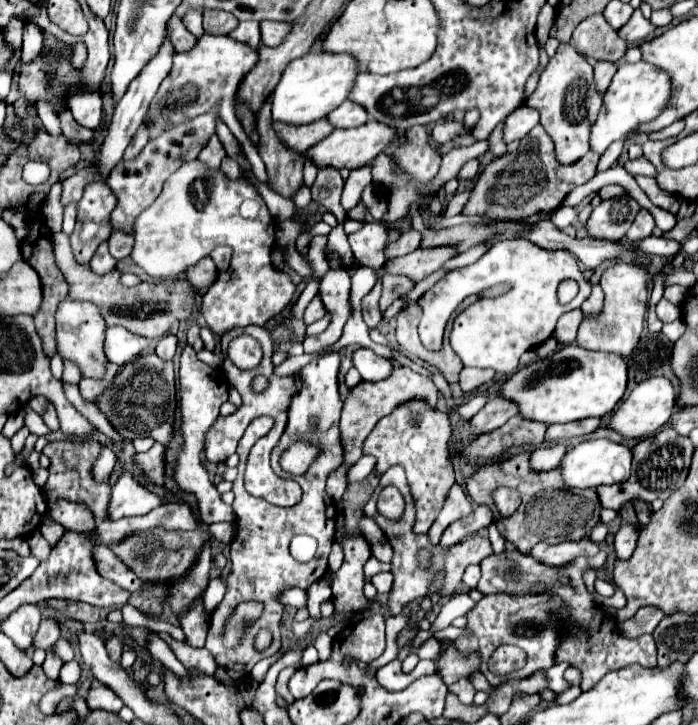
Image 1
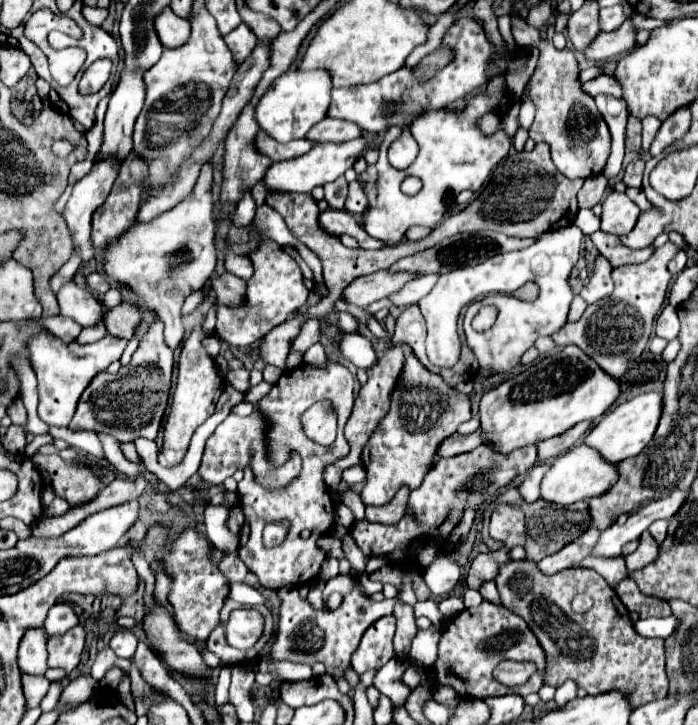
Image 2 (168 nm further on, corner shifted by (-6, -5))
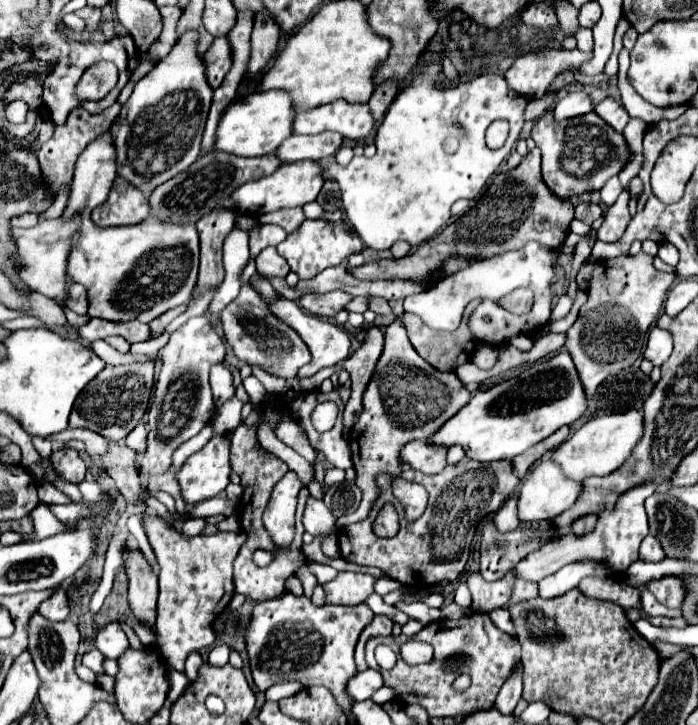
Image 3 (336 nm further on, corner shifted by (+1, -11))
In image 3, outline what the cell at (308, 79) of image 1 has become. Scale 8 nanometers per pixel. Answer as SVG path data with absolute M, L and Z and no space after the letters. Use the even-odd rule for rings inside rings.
M269 89L269 91L247 93L243 99L235 101L225 109L217 127L215 149L243 157L259 157L273 153L277 151L279 143L283 143L287 137L293 135L295 113L297 113L295 105L287 91Z

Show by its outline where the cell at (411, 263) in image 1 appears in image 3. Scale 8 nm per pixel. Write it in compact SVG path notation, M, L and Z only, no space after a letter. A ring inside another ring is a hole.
M331 291L325 295L305 295L299 305L313 313L313 315L327 315L327 317L335 317L339 311L345 309L345 305L351 301L353 297L345 291Z

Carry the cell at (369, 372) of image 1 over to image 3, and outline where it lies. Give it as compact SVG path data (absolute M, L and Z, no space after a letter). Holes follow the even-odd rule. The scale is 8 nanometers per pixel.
M281 297L281 299L279 299L277 303L273 303L269 309L271 309L275 315L279 315L281 319L285 319L285 323L291 325L291 327L301 335L301 339L305 341L305 345L307 345L309 351L311 351L311 361L299 369L299 375L297 375L295 379L289 379L289 381L287 381L287 385L285 385L285 389L283 389L283 393L281 393L283 397L289 395L289 389L291 389L291 391L299 391L299 381L301 381L303 377L311 377L311 375L317 373L319 369L337 365L339 361L345 361L345 359L351 355L351 337L349 337L349 333L347 333L343 327L337 327L337 325L325 323L325 321L319 321L319 319L315 319L315 317L311 317L311 315L305 315L305 313L297 307L295 301L287 301L285 297Z

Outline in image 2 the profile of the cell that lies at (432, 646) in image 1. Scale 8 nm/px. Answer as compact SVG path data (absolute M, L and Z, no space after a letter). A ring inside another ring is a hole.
M436 627L430 629L418 629L418 635L412 641L412 649L410 649L410 663L422 669L430 669L434 665L434 661L438 659L438 639L440 639L440 631Z

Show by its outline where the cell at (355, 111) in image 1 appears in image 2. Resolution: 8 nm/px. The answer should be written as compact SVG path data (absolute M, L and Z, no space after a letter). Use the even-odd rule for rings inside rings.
M326 117L318 125L314 125L314 129L310 129L310 133L306 133L306 139L314 141L314 143L344 143L344 141L358 137L360 133L362 133L362 129L354 123Z

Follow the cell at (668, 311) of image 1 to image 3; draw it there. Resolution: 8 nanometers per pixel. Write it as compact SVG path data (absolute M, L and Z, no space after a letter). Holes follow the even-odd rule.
M653 327L649 331L647 347L645 347L645 357L653 361L653 365L663 365L673 351L673 335L667 329Z

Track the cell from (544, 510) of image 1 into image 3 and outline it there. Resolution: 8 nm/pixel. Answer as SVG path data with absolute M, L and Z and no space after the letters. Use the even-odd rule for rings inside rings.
M487 521L487 525L483 527L483 537L481 537L481 575L487 581L497 581L501 579L511 567L515 567L517 561L525 559L525 555L539 551L549 539L551 539L551 531L547 521L537 521L537 523L521 523L515 531L509 533L501 533L497 531L497 527L493 525L493 521Z

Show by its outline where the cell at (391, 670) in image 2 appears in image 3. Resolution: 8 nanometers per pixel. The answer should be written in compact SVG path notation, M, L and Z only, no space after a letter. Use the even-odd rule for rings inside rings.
M367 669L351 677L351 683L347 685L347 691L351 691L353 699L369 699L377 689L383 687L383 677L375 669Z

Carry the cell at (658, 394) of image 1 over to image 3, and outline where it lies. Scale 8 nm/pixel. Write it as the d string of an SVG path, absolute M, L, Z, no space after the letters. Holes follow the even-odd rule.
M639 409L611 413L587 421L563 445L553 449L551 459L555 459L555 463L563 467L563 473L571 475L571 479L585 479L591 475L603 477L617 471L631 457L641 437L643 437L643 413Z

